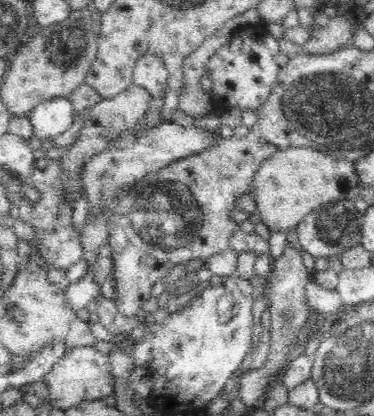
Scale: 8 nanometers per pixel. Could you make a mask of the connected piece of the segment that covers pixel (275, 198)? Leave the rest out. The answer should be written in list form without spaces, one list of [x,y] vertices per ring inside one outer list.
[[[286,148],[274,152],[262,163],[253,174],[248,195],[254,202],[255,213],[269,232],[293,231],[316,206],[347,198],[353,188],[357,188],[352,161],[337,159],[314,148]]]

